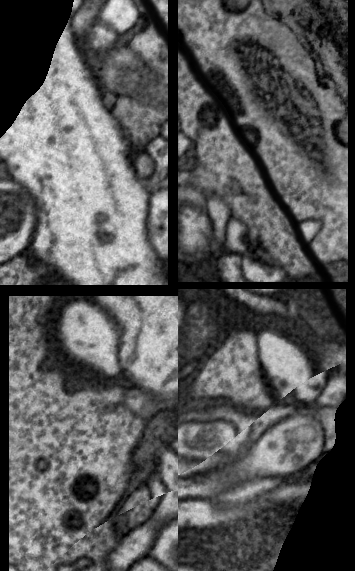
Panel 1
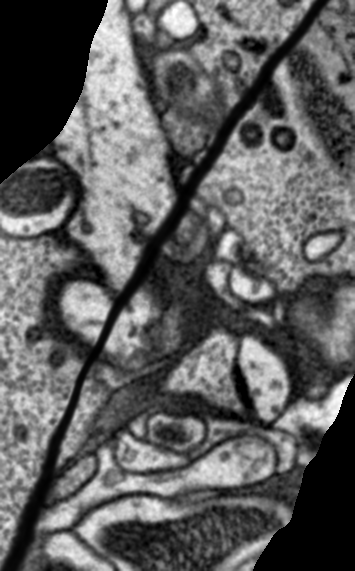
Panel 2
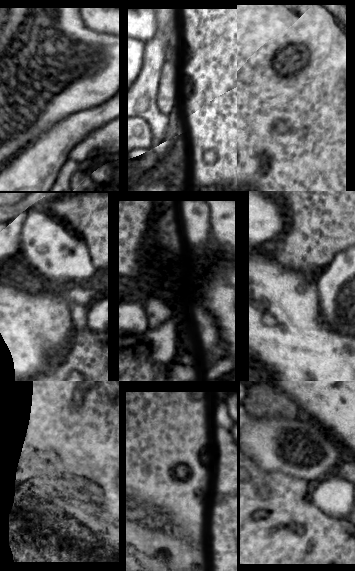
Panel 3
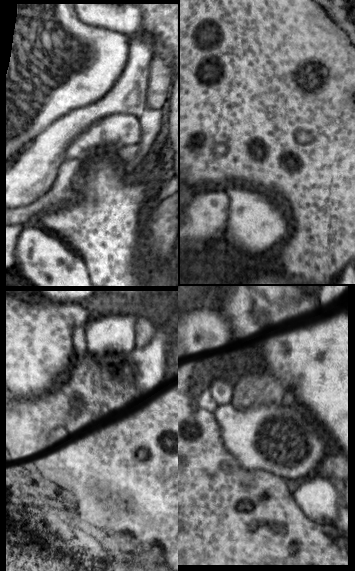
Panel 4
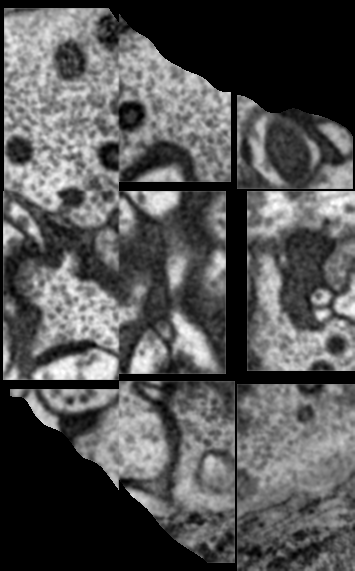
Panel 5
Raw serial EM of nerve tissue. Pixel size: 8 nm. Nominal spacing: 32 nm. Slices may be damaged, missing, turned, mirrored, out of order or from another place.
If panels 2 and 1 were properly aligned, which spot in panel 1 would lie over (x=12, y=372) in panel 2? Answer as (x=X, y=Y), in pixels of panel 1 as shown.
(x=28, y=408)

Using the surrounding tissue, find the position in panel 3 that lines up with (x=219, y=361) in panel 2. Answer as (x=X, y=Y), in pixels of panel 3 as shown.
(x=99, y=236)

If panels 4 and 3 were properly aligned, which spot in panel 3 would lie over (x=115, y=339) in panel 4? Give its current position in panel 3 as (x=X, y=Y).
(x=127, y=321)

